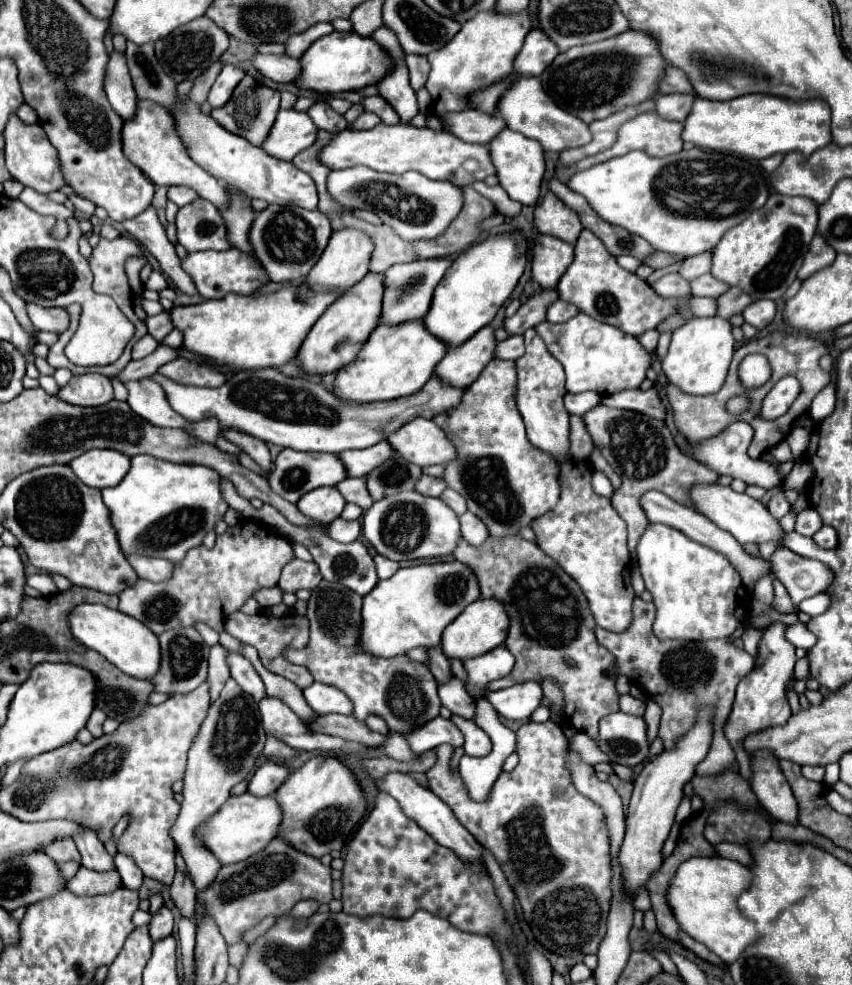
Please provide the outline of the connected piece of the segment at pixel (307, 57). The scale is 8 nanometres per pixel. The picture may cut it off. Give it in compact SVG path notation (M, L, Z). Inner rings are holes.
M337 33L325 35L317 39L299 59L301 71L297 79L293 81L299 89L305 91L317 91L317 93L341 93L341 91L357 91L365 85L377 83L379 77L387 73L391 67L389 57L383 53L383 49L371 39L351 33Z

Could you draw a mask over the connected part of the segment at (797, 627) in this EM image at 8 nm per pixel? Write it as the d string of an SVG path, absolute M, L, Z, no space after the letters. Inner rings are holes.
M796 623L795 625L788 626L785 633L787 640L796 648L803 648L809 650L817 642L817 638L808 629L805 623Z

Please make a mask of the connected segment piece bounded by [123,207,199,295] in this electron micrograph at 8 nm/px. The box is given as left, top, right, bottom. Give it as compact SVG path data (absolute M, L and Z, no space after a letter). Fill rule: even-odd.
M153 207L137 215L137 219L125 221L123 227L135 241L139 241L159 261L163 273L171 277L177 289L181 289L185 295L199 295L191 275L183 271L181 259L177 257L173 243L167 239L165 227L159 223L157 211Z

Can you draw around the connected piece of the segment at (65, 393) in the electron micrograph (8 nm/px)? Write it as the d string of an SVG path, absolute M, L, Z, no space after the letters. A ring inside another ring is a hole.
M99 373L73 375L57 397L81 407L97 407L113 399L113 387L111 381Z

